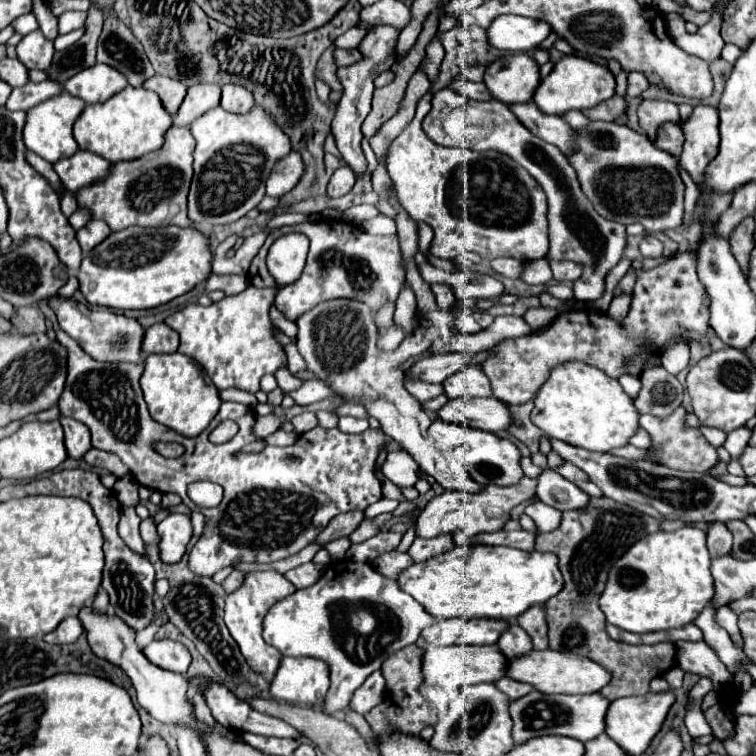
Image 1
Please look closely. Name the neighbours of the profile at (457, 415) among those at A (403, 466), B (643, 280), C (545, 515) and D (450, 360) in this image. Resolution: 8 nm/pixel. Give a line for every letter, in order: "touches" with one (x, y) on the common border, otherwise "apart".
A: apart
B: touches (501, 400)
C: apart
D: apart

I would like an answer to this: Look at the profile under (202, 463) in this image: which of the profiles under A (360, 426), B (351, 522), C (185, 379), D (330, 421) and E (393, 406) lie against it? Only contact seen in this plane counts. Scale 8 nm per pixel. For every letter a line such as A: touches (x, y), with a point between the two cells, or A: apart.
A: touches (352, 433)
B: touches (337, 515)
C: touches (162, 423)
D: touches (327, 427)
E: touches (393, 438)

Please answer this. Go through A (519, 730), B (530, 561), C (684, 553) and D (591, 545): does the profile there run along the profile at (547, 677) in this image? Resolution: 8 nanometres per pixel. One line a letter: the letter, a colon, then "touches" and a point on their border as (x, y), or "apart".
A: touches (564, 693)
B: apart
C: apart
D: touches (588, 659)

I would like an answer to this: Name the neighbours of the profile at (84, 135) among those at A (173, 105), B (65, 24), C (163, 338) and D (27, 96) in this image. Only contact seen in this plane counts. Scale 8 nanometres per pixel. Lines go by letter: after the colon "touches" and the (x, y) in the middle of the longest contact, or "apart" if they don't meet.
A: touches (158, 99)
B: apart
C: apart
D: apart

